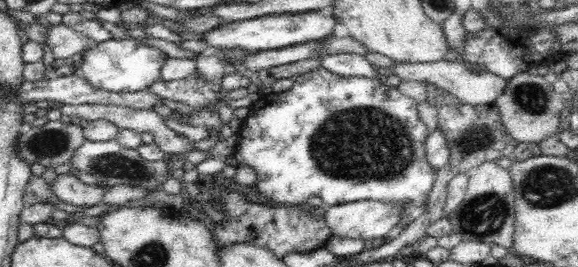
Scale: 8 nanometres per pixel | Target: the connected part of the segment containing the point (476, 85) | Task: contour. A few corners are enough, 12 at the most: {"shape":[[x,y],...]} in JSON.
{"shape":[[462,61],[392,63],[402,81],[429,83],[472,106],[494,103],[508,85]]}

